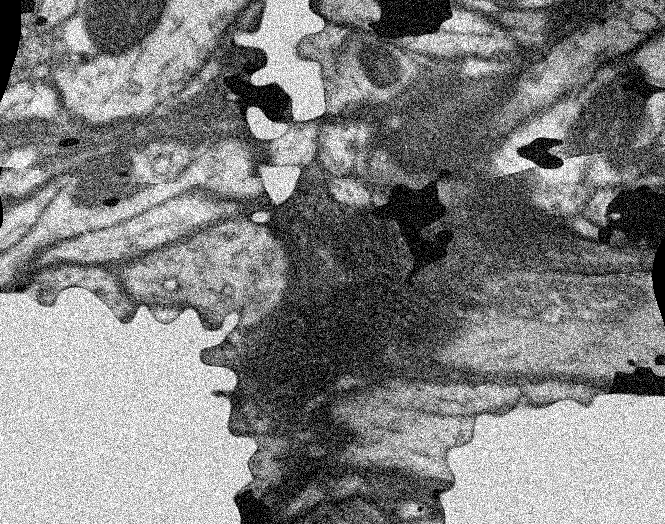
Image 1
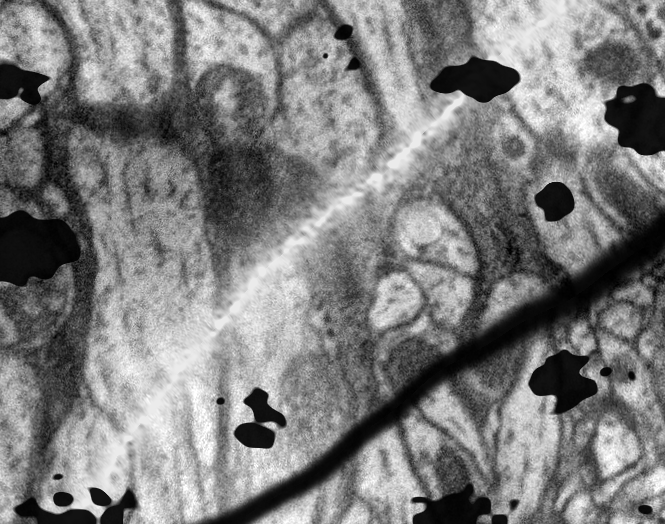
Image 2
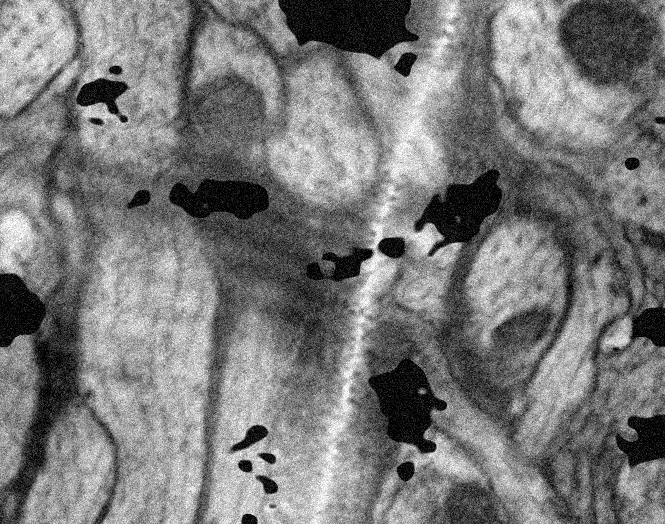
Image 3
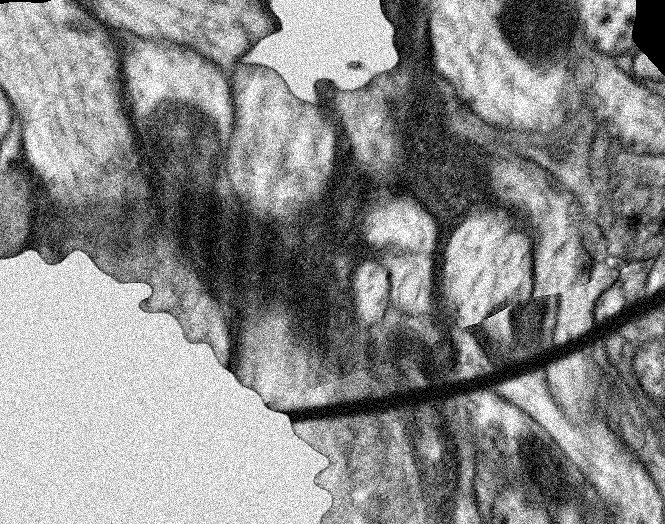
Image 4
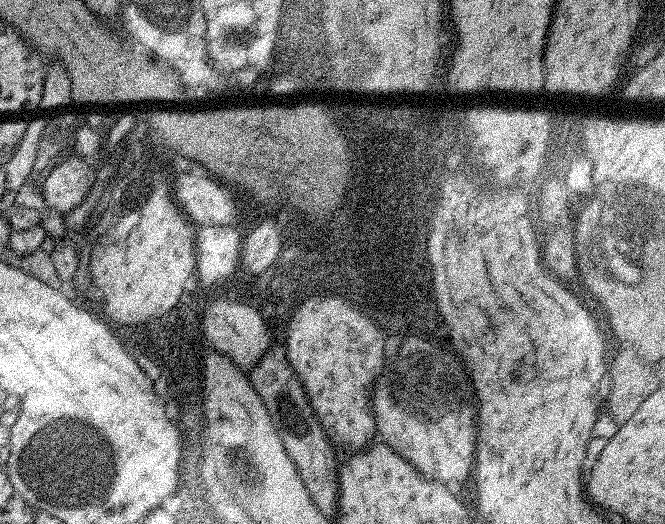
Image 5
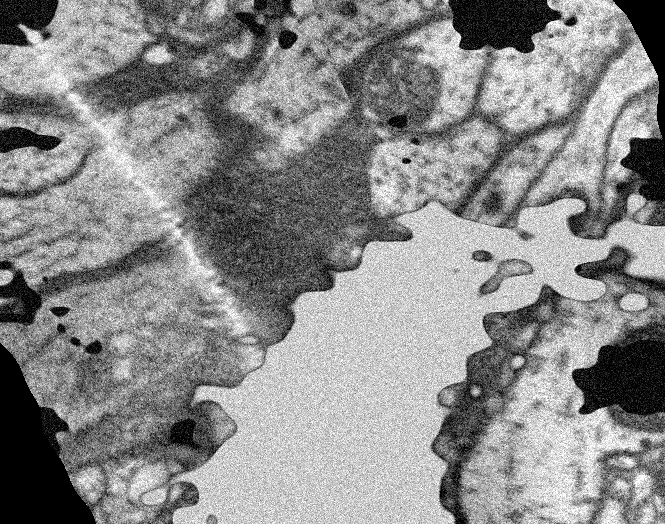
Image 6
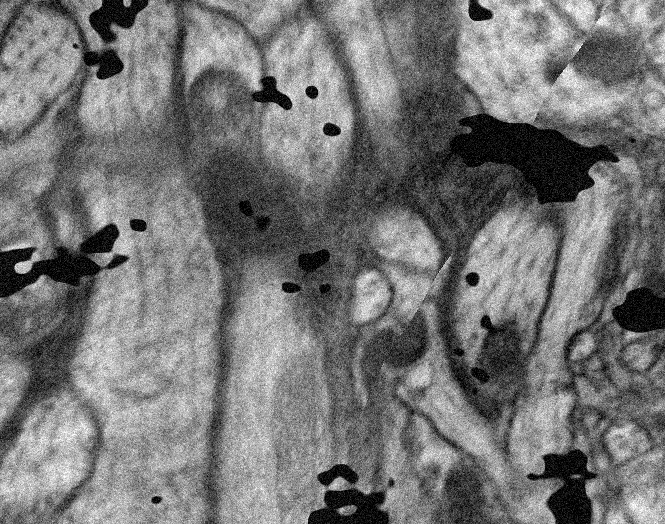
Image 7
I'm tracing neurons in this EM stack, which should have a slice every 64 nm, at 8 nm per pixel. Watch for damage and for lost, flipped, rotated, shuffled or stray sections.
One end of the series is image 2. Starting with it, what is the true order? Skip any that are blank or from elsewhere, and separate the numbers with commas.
2, 7, 4, 3, 1, 6, 5

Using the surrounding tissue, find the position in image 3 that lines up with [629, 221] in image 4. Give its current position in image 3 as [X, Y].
[660, 240]

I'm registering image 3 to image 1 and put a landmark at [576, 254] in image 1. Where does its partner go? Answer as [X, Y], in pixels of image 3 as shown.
[354, 466]

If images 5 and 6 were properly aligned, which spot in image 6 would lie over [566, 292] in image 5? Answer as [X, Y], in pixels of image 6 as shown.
[269, 41]

